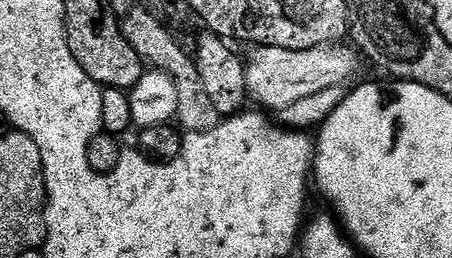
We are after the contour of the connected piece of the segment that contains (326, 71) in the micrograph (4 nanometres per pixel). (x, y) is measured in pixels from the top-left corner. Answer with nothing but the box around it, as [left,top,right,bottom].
[245,43,359,111]

